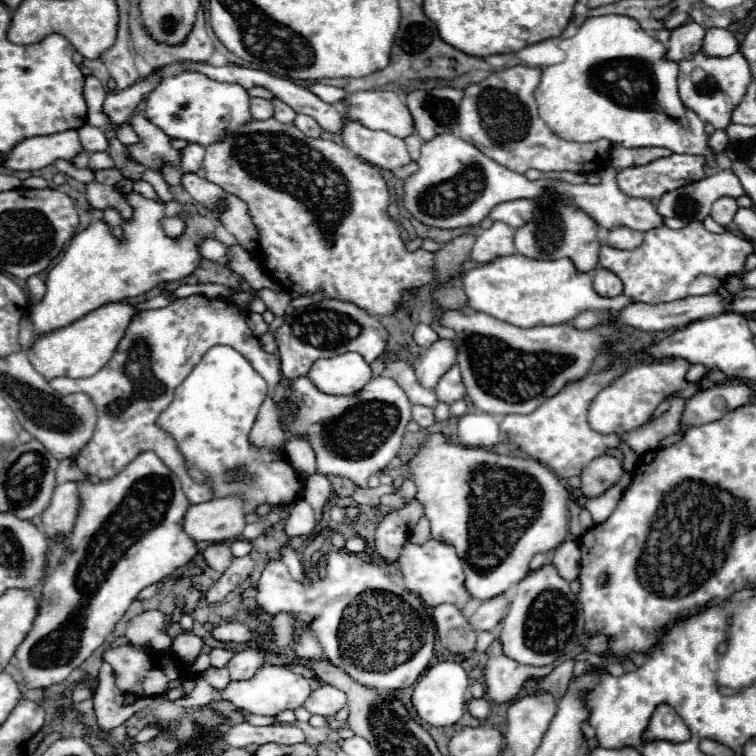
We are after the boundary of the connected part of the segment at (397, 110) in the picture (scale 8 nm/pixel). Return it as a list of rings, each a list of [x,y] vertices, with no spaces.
[[[359,90],[345,96],[341,104],[349,118],[357,118],[357,122],[371,130],[385,130],[399,138],[407,138],[415,132],[405,100],[395,92]]]

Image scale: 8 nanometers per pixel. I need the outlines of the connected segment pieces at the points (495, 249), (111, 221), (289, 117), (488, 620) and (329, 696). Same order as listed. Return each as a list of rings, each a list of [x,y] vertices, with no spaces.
[[[493,222],[489,230],[483,230],[471,250],[471,260],[475,262],[491,262],[501,256],[515,254],[513,246],[513,228],[505,222]]]
[[[107,208],[103,214],[105,214],[103,220],[113,228],[113,234],[115,236],[121,236],[121,226],[119,226],[121,224],[121,216],[119,216],[119,212],[113,210],[113,208]]]
[[[273,100],[273,104],[275,104],[275,120],[283,124],[293,124],[297,112],[291,106],[285,106],[281,100]]]
[[[497,596],[491,600],[485,600],[477,612],[469,618],[475,630],[495,630],[497,624],[505,618],[505,612],[509,608],[509,596]]]
[[[323,684],[317,690],[313,690],[305,702],[305,708],[311,714],[319,714],[319,716],[333,716],[345,706],[347,706],[347,696],[329,684]]]

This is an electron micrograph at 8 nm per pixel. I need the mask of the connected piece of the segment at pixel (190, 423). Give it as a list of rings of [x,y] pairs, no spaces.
[[[213,346],[177,386],[173,402],[159,416],[159,426],[177,440],[179,450],[187,458],[191,476],[199,482],[209,478],[217,498],[241,494],[249,512],[261,502],[297,502],[305,490],[305,478],[293,470],[287,456],[255,448],[247,440],[265,396],[265,380],[237,350],[231,346]]]

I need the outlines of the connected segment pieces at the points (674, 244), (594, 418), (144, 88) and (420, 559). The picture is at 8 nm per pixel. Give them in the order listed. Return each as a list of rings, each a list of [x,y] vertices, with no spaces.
[[[689,222],[685,228],[671,230],[659,226],[643,234],[643,244],[635,250],[617,250],[601,246],[601,268],[613,272],[623,282],[623,294],[635,302],[659,304],[673,302],[687,296],[705,296],[719,290],[733,274],[743,272],[743,264],[755,244],[731,230],[713,234],[705,230],[703,222]]]
[[[667,358],[661,362],[637,362],[631,366],[621,378],[613,380],[597,398],[591,402],[589,408],[589,424],[597,432],[625,432],[641,426],[641,420],[649,420],[655,408],[665,400],[669,394],[679,394],[681,390],[691,390],[691,384],[685,380],[685,370],[689,362],[683,358]]]
[[[151,74],[151,76],[135,82],[133,86],[129,86],[127,90],[111,92],[103,102],[103,112],[107,114],[111,124],[121,126],[123,122],[127,122],[133,116],[135,108],[141,104],[143,96],[147,96],[159,80],[161,80],[159,74]]]
[[[429,540],[423,546],[415,546],[407,542],[399,556],[399,564],[401,564],[401,578],[405,588],[415,592],[427,606],[435,608],[439,604],[455,604],[463,608],[467,602],[471,602],[471,594],[463,586],[463,580],[465,580],[463,566],[453,546],[437,540]]]

